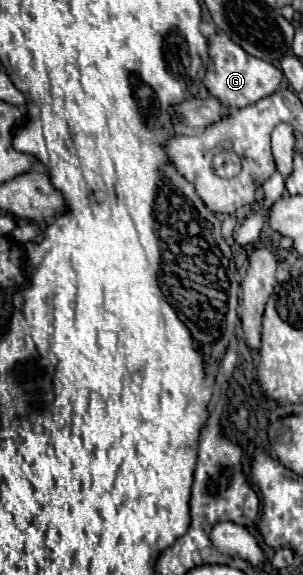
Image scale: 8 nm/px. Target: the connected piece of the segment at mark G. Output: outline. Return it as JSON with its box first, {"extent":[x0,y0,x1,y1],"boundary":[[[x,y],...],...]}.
{"extent":[205,34,283,108],"boundary":[[[215,34],[213,38],[209,38],[209,58],[211,62],[207,66],[205,86],[227,108],[245,108],[249,104],[255,104],[257,100],[271,96],[281,86],[283,74],[279,68],[247,54],[241,46],[231,42],[225,34]]]}

